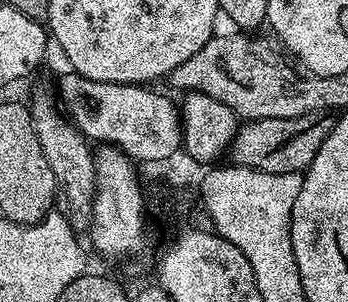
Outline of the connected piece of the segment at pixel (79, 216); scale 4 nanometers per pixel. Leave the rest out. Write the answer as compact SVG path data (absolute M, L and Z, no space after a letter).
M48 89L34 90L32 101L30 100L30 112L32 130L36 133L38 147L42 147L42 155L46 155L46 163L50 163L50 171L54 171L55 208L72 224L73 229L83 231L84 228L89 228L92 220L92 200L96 194L93 146L62 112L57 94L53 90L52 93Z

